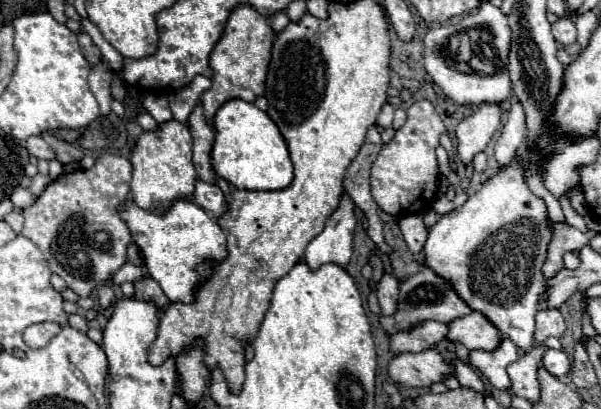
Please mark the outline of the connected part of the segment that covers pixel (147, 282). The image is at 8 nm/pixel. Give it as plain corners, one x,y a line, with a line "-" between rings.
139,279
135,281
135,299
139,301
153,301
159,311
163,311
169,305
169,299
161,291
159,283
155,279

